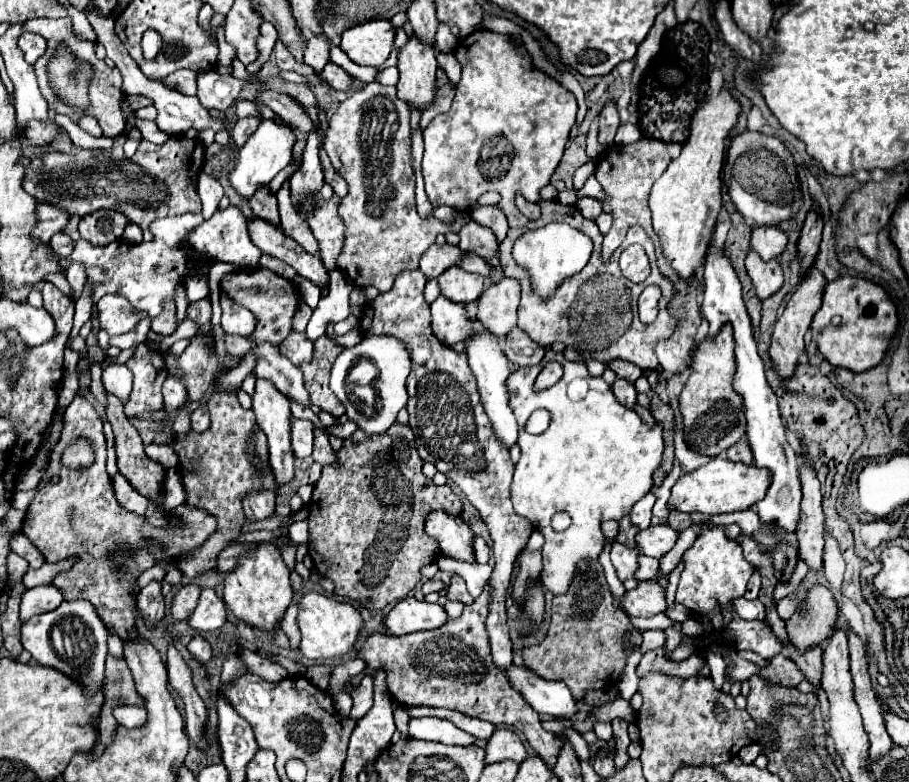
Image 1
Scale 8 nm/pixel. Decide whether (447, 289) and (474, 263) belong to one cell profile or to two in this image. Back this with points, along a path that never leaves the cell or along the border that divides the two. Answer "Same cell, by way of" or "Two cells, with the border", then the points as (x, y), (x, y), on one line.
Two cells, with the border (458, 265), (465, 269), (465, 271), (471, 273), (478, 273), (487, 277)

